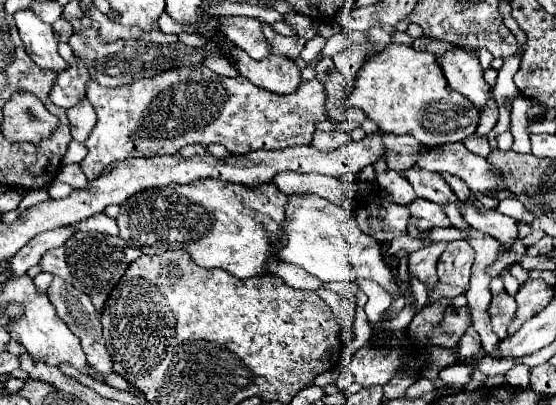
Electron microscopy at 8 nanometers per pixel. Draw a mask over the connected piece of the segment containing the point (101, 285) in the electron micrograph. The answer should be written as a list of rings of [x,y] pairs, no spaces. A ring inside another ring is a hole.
[[[76,233],[68,243],[64,243],[58,249],[52,249],[42,255],[42,271],[48,271],[52,275],[62,277],[64,281],[72,283],[74,287],[80,287],[86,295],[90,295],[92,303],[96,305],[98,313],[104,309],[104,303],[112,291],[112,287],[120,281],[126,267],[142,255],[140,249],[132,249],[120,239],[118,235],[104,235],[104,233]]]

